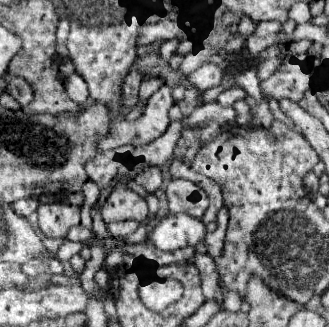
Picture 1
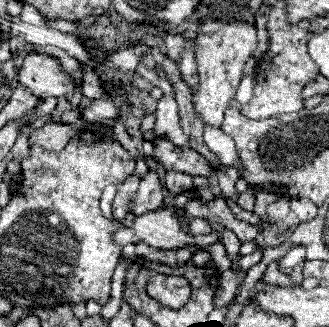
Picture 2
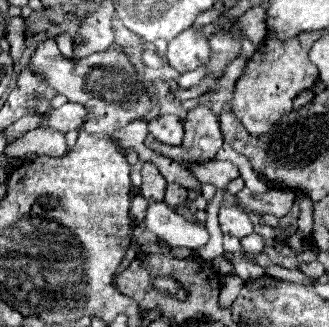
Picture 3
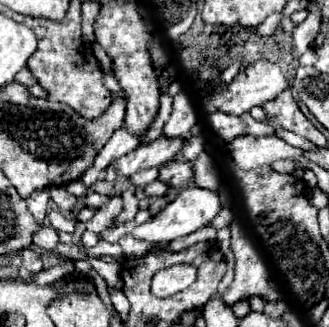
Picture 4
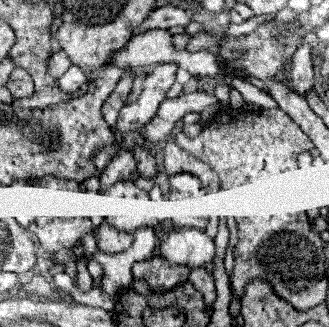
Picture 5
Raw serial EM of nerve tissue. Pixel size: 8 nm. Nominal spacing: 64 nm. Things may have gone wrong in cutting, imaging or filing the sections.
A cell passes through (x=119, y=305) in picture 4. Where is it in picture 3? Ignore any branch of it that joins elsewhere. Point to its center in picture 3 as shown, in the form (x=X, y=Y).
(x=229, y=289)

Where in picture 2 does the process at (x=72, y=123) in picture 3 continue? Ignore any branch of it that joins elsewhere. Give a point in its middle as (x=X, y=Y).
(x=98, y=110)

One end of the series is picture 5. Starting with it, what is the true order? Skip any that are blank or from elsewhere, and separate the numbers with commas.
5, 1, 2, 4, 3

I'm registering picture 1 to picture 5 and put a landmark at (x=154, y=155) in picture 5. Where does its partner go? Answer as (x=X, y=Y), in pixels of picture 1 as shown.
(x=155, y=167)

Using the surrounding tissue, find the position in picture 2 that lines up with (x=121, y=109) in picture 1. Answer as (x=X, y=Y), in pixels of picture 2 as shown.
(x=207, y=109)

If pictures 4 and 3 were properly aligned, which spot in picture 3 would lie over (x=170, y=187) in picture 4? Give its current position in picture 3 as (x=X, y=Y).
(x=181, y=200)

